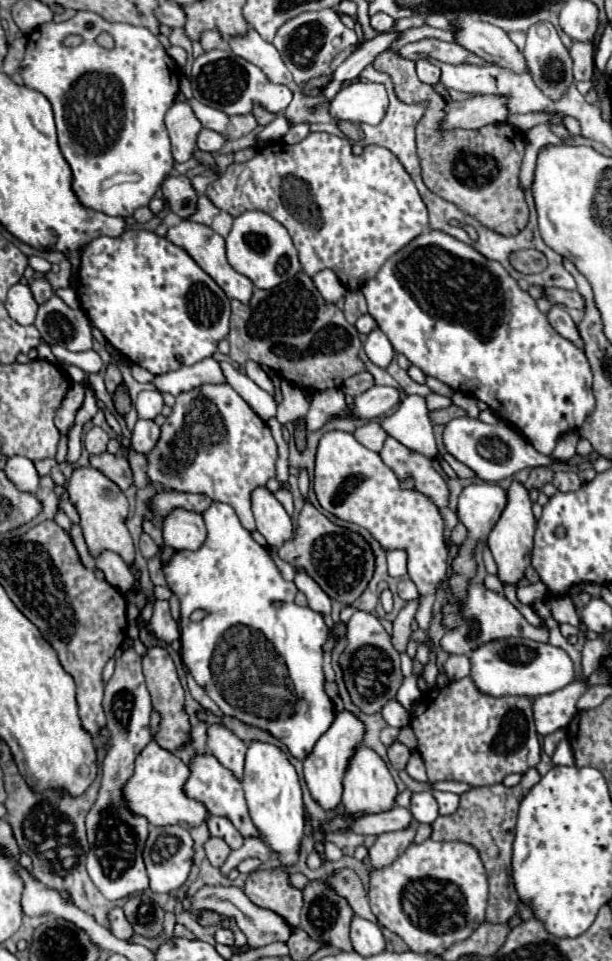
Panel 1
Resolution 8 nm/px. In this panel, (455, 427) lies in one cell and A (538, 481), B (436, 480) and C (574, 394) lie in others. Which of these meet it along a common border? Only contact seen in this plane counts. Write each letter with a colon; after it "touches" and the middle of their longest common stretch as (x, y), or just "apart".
A: touches (540, 465)
B: apart
C: touches (521, 434)

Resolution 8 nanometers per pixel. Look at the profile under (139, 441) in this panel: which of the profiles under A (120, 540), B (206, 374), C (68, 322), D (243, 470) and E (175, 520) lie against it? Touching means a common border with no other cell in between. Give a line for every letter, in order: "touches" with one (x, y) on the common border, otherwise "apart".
A: apart
B: apart
C: apart
D: touches (156, 443)
E: apart

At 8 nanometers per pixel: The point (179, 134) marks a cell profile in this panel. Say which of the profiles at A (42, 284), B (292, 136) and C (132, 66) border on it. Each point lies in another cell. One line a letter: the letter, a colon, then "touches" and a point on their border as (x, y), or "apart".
A: apart
B: apart
C: touches (168, 133)

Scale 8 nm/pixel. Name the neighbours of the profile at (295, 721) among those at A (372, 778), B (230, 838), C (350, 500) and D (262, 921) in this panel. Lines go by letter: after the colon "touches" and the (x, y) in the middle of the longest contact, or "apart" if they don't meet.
A: apart
B: apart
C: apart
D: apart

